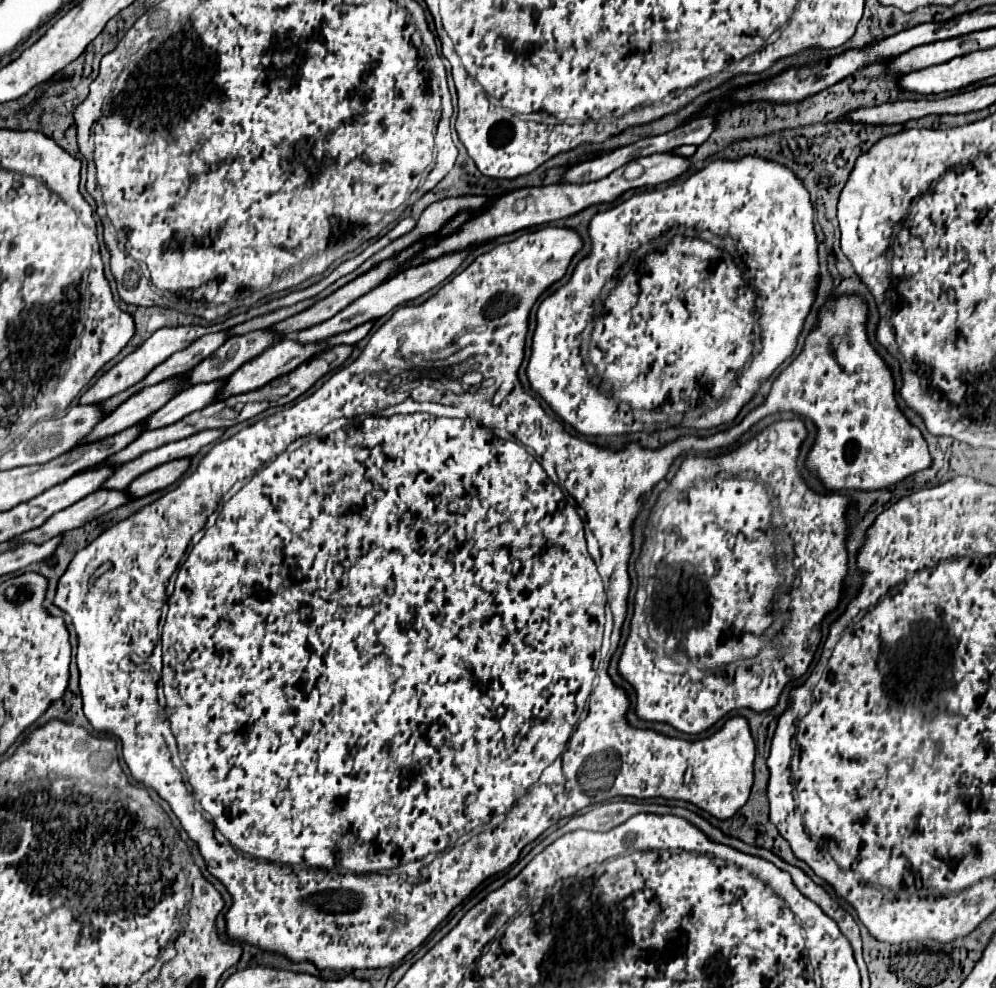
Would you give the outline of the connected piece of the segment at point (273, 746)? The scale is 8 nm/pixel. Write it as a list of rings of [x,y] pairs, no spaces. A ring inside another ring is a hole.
[[[547,226],[547,228],[541,228],[541,230],[533,230],[533,232],[521,234],[519,238],[515,238],[515,240],[511,240],[511,242],[507,242],[507,244],[499,244],[499,246],[495,246],[491,252],[485,252],[485,254],[477,256],[477,258],[475,258],[475,260],[473,260],[473,262],[471,262],[461,274],[453,276],[445,286],[441,286],[441,288],[439,288],[429,300],[425,300],[423,304],[419,304],[419,306],[403,306],[403,308],[395,310],[393,316],[391,316],[391,318],[389,318],[389,320],[387,320],[387,322],[385,322],[385,324],[383,324],[383,326],[371,336],[371,340],[367,342],[365,350],[361,352],[361,356],[359,356],[355,362],[351,362],[349,366],[343,366],[341,370],[337,370],[337,372],[335,372],[335,374],[333,374],[333,376],[331,376],[331,378],[329,378],[329,380],[327,380],[317,392],[313,392],[311,396],[299,400],[295,406],[291,406],[291,408],[287,408],[287,410],[281,410],[281,412],[277,412],[277,414],[273,414],[273,416],[269,416],[269,418],[261,418],[259,422],[255,422],[253,426],[243,428],[241,432],[237,432],[237,434],[231,436],[229,440],[223,440],[223,442],[215,444],[215,446],[211,448],[211,452],[199,462],[197,470],[195,470],[193,474],[181,478],[181,480],[177,482],[177,484],[179,484],[179,490],[177,490],[177,488],[175,488],[175,490],[169,490],[167,494],[163,494],[163,496],[157,498],[155,502],[143,506],[141,510],[137,510],[137,512],[131,514],[129,518],[125,518],[125,520],[117,522],[115,526],[111,526],[109,530],[101,532],[101,534],[99,534],[89,546],[85,546],[83,550],[79,550],[79,552],[73,556],[73,560],[71,560],[67,572],[61,576],[59,586],[57,586],[57,594],[55,594],[55,604],[57,604],[63,612],[67,612],[67,614],[73,618],[73,624],[75,624],[75,630],[77,630],[77,636],[79,636],[77,666],[79,666],[79,674],[81,674],[79,686],[81,686],[81,696],[83,696],[83,712],[85,712],[89,724],[95,728],[95,732],[109,732],[109,734],[113,734],[113,736],[117,736],[117,738],[121,740],[121,744],[123,744],[123,758],[125,758],[125,762],[127,762],[127,766],[129,766],[133,778],[135,778],[139,784],[143,784],[143,786],[147,786],[147,788],[153,788],[153,790],[155,790],[155,792],[157,792],[157,794],[159,794],[159,796],[171,806],[171,810],[173,810],[175,816],[179,818],[181,826],[183,826],[185,832],[189,834],[189,838],[191,838],[193,842],[197,842],[199,854],[203,856],[203,860],[205,860],[205,864],[207,864],[207,870],[209,870],[209,872],[211,872],[211,874],[213,874],[213,876],[215,876],[215,878],[227,888],[227,892],[231,894],[233,904],[231,904],[229,912],[225,914],[225,928],[227,928],[227,936],[229,936],[229,938],[239,940],[239,942],[247,942],[247,944],[253,944],[253,946],[259,946],[261,950],[267,950],[267,952],[281,954],[281,956],[285,956],[285,958],[291,960],[291,962],[311,962],[311,964],[315,964],[319,970],[325,970],[325,968],[327,968],[327,970],[357,970],[357,968],[363,968],[363,970],[365,970],[365,968],[385,968],[385,966],[395,966],[403,956],[407,956],[413,948],[417,948],[417,946],[419,946],[419,944],[421,944],[421,942],[423,942],[423,940],[425,940],[425,938],[427,938],[427,936],[429,936],[429,934],[431,934],[431,932],[433,932],[433,930],[435,930],[435,928],[437,928],[437,926],[449,916],[449,912],[451,912],[455,906],[459,906],[459,904],[461,904],[461,902],[463,902],[463,900],[465,900],[465,898],[467,898],[467,896],[469,896],[469,894],[471,894],[471,892],[473,892],[473,890],[475,890],[485,878],[489,878],[489,876],[493,876],[493,874],[497,874],[497,872],[503,872],[510,868],[518,861],[519,852],[521,852],[529,842],[533,842],[537,836],[541,836],[551,824],[555,824],[555,822],[557,822],[559,818],[563,818],[563,816],[573,816],[577,810],[581,810],[581,808],[585,808],[585,806],[589,806],[589,804],[601,804],[601,802],[611,800],[611,798],[615,798],[615,796],[625,796],[625,798],[627,798],[627,796],[633,796],[633,798],[653,798],[653,796],[663,796],[663,798],[673,798],[673,800],[685,800],[685,802],[691,802],[691,804],[699,806],[701,810],[705,810],[705,812],[709,812],[711,816],[721,818],[721,820],[723,820],[723,818],[731,818],[731,816],[733,816],[733,814],[735,814],[735,812],[747,802],[749,792],[751,792],[751,786],[753,786],[755,742],[753,742],[753,736],[751,736],[751,728],[749,728],[747,718],[745,718],[745,716],[733,716],[733,718],[729,718],[729,720],[721,726],[721,730],[717,730],[717,732],[711,734],[709,738],[701,738],[701,740],[693,740],[693,742],[691,742],[691,740],[683,740],[683,738],[671,738],[671,736],[659,734],[659,732],[655,732],[655,730],[639,730],[639,728],[633,728],[633,726],[629,726],[629,722],[627,722],[627,712],[629,712],[629,704],[631,704],[631,702],[629,702],[629,696],[627,696],[627,692],[625,692],[623,688],[615,686],[615,682],[613,682],[607,671],[611,656],[615,654],[615,650],[617,650],[617,646],[619,646],[619,640],[621,640],[621,628],[623,628],[623,622],[625,622],[625,616],[627,616],[627,598],[629,598],[629,590],[631,590],[629,558],[631,558],[631,552],[633,552],[633,522],[635,522],[635,518],[639,516],[639,512],[641,512],[641,508],[643,508],[643,502],[651,496],[651,491],[654,486],[657,486],[657,482],[661,482],[661,480],[667,476],[667,472],[669,472],[669,468],[671,468],[671,464],[675,462],[677,456],[681,456],[681,454],[685,454],[685,452],[689,452],[689,450],[691,450],[691,452],[711,452],[711,450],[727,448],[727,446],[735,444],[735,442],[737,442],[747,430],[751,430],[759,420],[763,420],[765,416],[775,414],[775,412],[793,412],[793,414],[797,414],[797,416],[801,416],[801,418],[811,418],[811,420],[813,420],[813,424],[815,424],[815,428],[817,428],[817,436],[815,436],[815,442],[813,442],[813,446],[811,446],[811,450],[809,450],[809,454],[807,454],[807,458],[805,458],[805,466],[807,466],[807,470],[809,470],[817,480],[821,480],[823,488],[827,488],[827,490],[831,490],[831,492],[841,490],[841,488],[855,488],[855,490],[865,490],[865,492],[881,490],[881,488],[889,488],[889,486],[901,482],[903,478],[907,478],[907,476],[911,476],[911,474],[915,474],[915,472],[919,472],[919,470],[925,470],[925,468],[931,464],[931,456],[929,456],[929,450],[927,450],[927,442],[923,440],[921,432],[919,432],[915,426],[911,426],[911,424],[907,422],[907,418],[903,416],[903,412],[901,412],[899,406],[897,406],[897,400],[895,400],[895,386],[893,386],[893,376],[891,376],[889,368],[885,366],[885,362],[879,358],[879,354],[875,352],[875,348],[873,348],[873,346],[869,344],[869,340],[867,340],[867,334],[865,334],[867,304],[865,304],[861,298],[847,298],[847,296],[841,296],[841,298],[829,300],[829,302],[823,306],[819,326],[817,326],[817,328],[805,338],[803,352],[801,352],[801,354],[791,362],[791,366],[785,368],[785,370],[781,372],[781,376],[773,382],[773,388],[771,388],[771,392],[769,392],[765,404],[759,406],[757,410],[753,410],[751,414],[747,414],[745,420],[743,420],[741,424],[733,426],[731,430],[727,430],[727,432],[717,432],[717,434],[713,434],[713,436],[709,436],[709,438],[695,438],[695,436],[679,438],[677,442],[671,442],[671,444],[667,444],[667,446],[661,448],[661,450],[651,450],[646,449],[639,444],[629,444],[627,450],[617,452],[617,454],[611,452],[611,450],[597,448],[597,446],[589,444],[589,442],[583,440],[583,438],[571,436],[569,432],[565,432],[565,428],[563,428],[555,418],[551,418],[551,416],[545,414],[545,410],[541,408],[541,404],[539,404],[535,398],[531,398],[529,394],[525,394],[523,386],[521,386],[519,380],[517,380],[517,370],[519,370],[519,366],[521,366],[521,362],[523,362],[523,348],[525,348],[525,336],[527,336],[527,318],[529,318],[529,310],[533,308],[535,300],[543,294],[543,290],[547,290],[553,282],[557,282],[559,278],[563,278],[563,274],[565,274],[565,270],[567,270],[571,258],[575,256],[575,252],[577,252],[579,248],[581,248],[581,236],[579,236],[575,230],[571,230],[571,228]],[[473,344],[475,344],[475,362],[479,364],[479,370],[481,370],[481,374],[483,374],[483,378],[485,378],[485,382],[481,380],[481,384],[487,384],[487,387],[481,387],[481,384],[471,384],[471,382],[467,380],[467,368],[463,368],[463,376],[465,376],[465,378],[463,378],[463,388],[461,388],[461,392],[451,390],[451,382],[445,382],[445,380],[455,380],[455,382],[459,382],[461,372],[459,372],[459,364],[457,364],[457,362],[449,362],[449,364],[447,364],[447,362],[421,362],[419,366],[411,366],[409,362],[405,362],[403,368],[397,368],[397,366],[399,366],[399,360],[403,362],[403,358],[421,356],[423,360],[445,360],[445,358],[457,354],[459,350],[471,348]],[[505,380],[509,380],[509,382],[513,384],[513,390],[511,390],[509,398],[503,398],[503,402],[495,406],[495,404],[491,402],[491,400],[493,400],[491,392],[495,392]],[[407,398],[411,398],[411,400],[419,400],[419,402],[421,402],[421,400],[423,400],[423,402],[425,402],[425,400],[427,400],[427,402],[429,402],[429,400],[435,400],[435,402],[439,402],[439,404],[443,404],[443,406],[451,406],[453,416],[433,416],[433,414],[427,414],[427,412],[413,412],[413,414],[395,412],[395,414],[391,414],[391,416],[381,416],[381,414],[377,414],[377,412],[385,410],[387,406],[391,406],[391,404],[399,404],[399,402],[403,402],[403,400],[407,400]],[[505,419],[508,419],[507,431],[517,438],[519,442],[499,438],[499,436],[495,436],[493,433],[493,428],[505,428]],[[535,456],[539,458],[541,464],[537,462]],[[191,476],[197,478],[195,490],[197,490],[199,494],[195,494],[195,490],[191,490]],[[579,516],[585,518],[584,532],[583,522],[581,522]],[[173,530],[179,530],[179,534],[183,534],[183,538],[187,538],[187,542],[191,542],[191,544],[179,562],[178,568],[185,562],[185,564],[179,568],[179,574],[177,568],[174,573],[173,570],[171,570],[171,574],[173,574],[172,577],[171,574],[167,574],[167,578],[159,578],[159,564],[157,564],[157,562],[161,562],[161,566],[163,566],[163,562],[165,562],[165,542],[171,542],[171,532],[173,532]],[[165,588],[167,588],[167,595],[171,595],[171,598],[169,598],[169,612],[163,610],[161,615],[161,606],[163,606],[163,602],[165,602]],[[607,602],[608,605],[611,606],[611,612],[613,612],[615,628],[613,628],[613,634],[611,634],[611,650],[609,650],[609,654],[607,654],[599,664],[599,650],[601,650],[601,642],[603,642],[603,624],[605,624],[605,604],[607,604]],[[159,618],[161,618],[162,624],[165,620],[163,636],[161,636],[161,640],[163,640],[163,670],[161,670],[161,674],[156,672],[155,669],[153,670],[153,668],[147,664],[147,660],[149,660],[149,656],[151,656],[151,652],[153,652],[153,648],[155,648],[155,644],[157,644],[157,640],[159,640]],[[507,662],[511,662],[511,674],[515,674],[515,682],[507,682]],[[597,666],[599,666],[599,683],[597,684],[597,692],[591,694],[591,684],[593,684],[593,678],[595,678],[595,674],[597,674]],[[160,682],[163,686],[163,692],[165,692],[165,698],[167,698],[167,706],[163,709],[160,709],[158,705],[157,690]],[[587,698],[589,698],[589,712],[587,712],[587,718],[577,726],[577,722],[579,722],[579,718],[581,718],[581,712],[583,712],[583,708],[585,708]],[[177,748],[179,748],[179,758],[181,758],[181,762],[183,762],[183,768],[185,768],[185,772],[187,772],[187,780],[189,780],[189,784],[193,786],[193,796],[195,796],[195,800],[199,800],[199,804],[203,806],[203,810],[205,810],[207,814],[211,814],[213,824],[207,822],[205,816],[203,816],[201,812],[195,810],[195,806],[193,806],[195,800],[193,800],[193,796],[187,792],[187,788],[185,788],[185,784],[183,784],[183,774],[177,770],[172,763],[173,755],[178,755]],[[561,752],[563,752],[563,774],[565,774],[565,782],[563,782],[563,784],[557,784],[557,786],[555,786],[555,784],[553,784],[553,786],[543,786],[543,784],[533,786],[533,784],[539,780],[541,772],[543,772],[549,764],[553,764],[555,758],[561,756]],[[363,804],[365,804],[367,808],[371,808],[371,810],[359,810],[359,806],[363,806]],[[497,815],[500,815],[500,824],[505,818],[505,822],[503,822],[501,826],[497,826],[495,830],[487,830],[487,832],[481,832],[481,834],[477,834],[477,836],[471,836],[467,842],[455,846],[455,842],[457,842],[461,836],[465,836],[465,834],[473,834],[473,830],[483,828],[493,816]],[[215,828],[217,828],[217,830],[229,840],[229,844],[219,844],[219,842],[215,840],[215,836],[213,836],[213,830],[215,830]],[[421,854],[427,854],[427,856],[431,854],[431,856],[423,862],[423,866],[421,866],[421,870],[419,870],[417,876],[409,876],[409,874],[405,874],[405,872],[401,872],[401,874],[373,874],[373,872],[379,872],[379,870],[391,870],[391,868],[397,868],[399,864],[403,866],[403,864],[415,862],[417,858],[421,858]]]

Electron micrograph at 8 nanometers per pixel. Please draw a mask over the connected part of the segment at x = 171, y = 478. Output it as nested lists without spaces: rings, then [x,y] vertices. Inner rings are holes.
[[[179,458],[179,460],[171,460],[167,464],[161,464],[159,468],[153,468],[149,472],[141,474],[139,478],[135,478],[127,490],[131,492],[131,498],[139,498],[139,496],[151,494],[155,490],[163,490],[163,488],[171,486],[173,482],[177,482],[189,470],[189,464],[191,464],[189,458],[183,458],[183,460]]]

